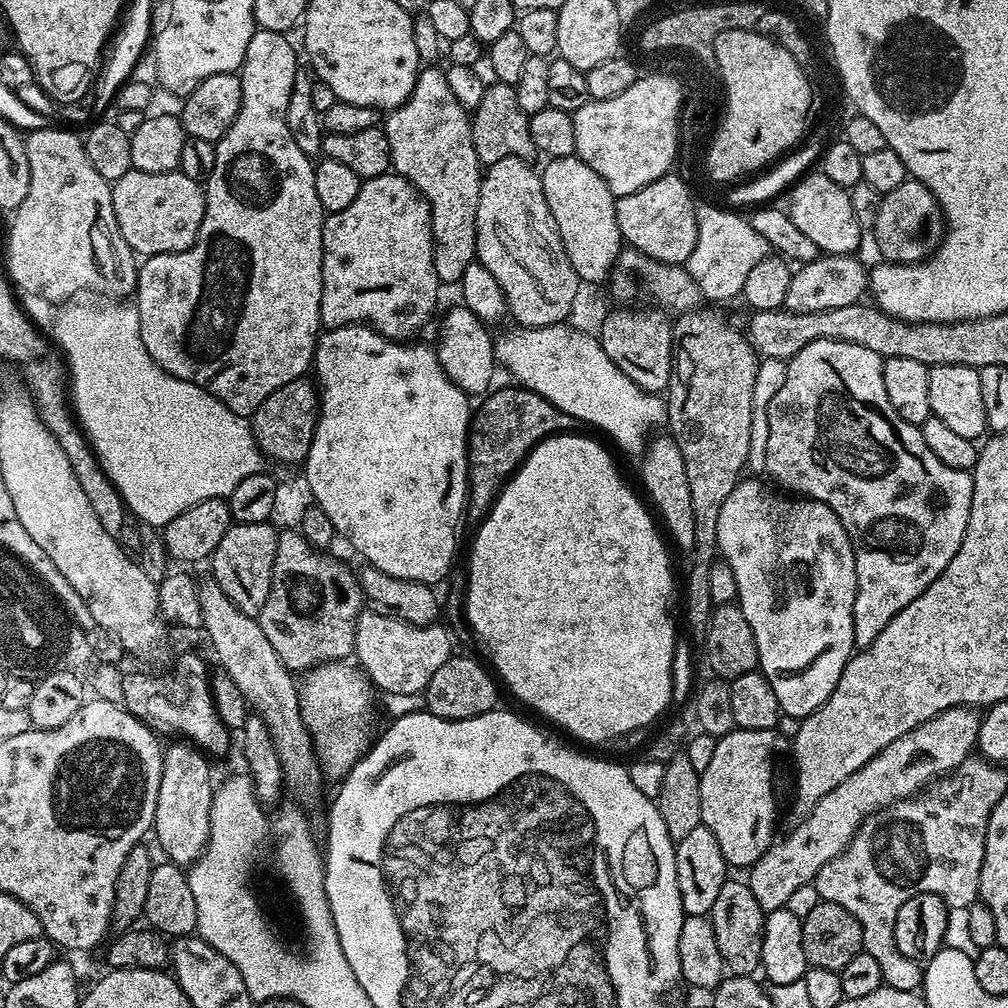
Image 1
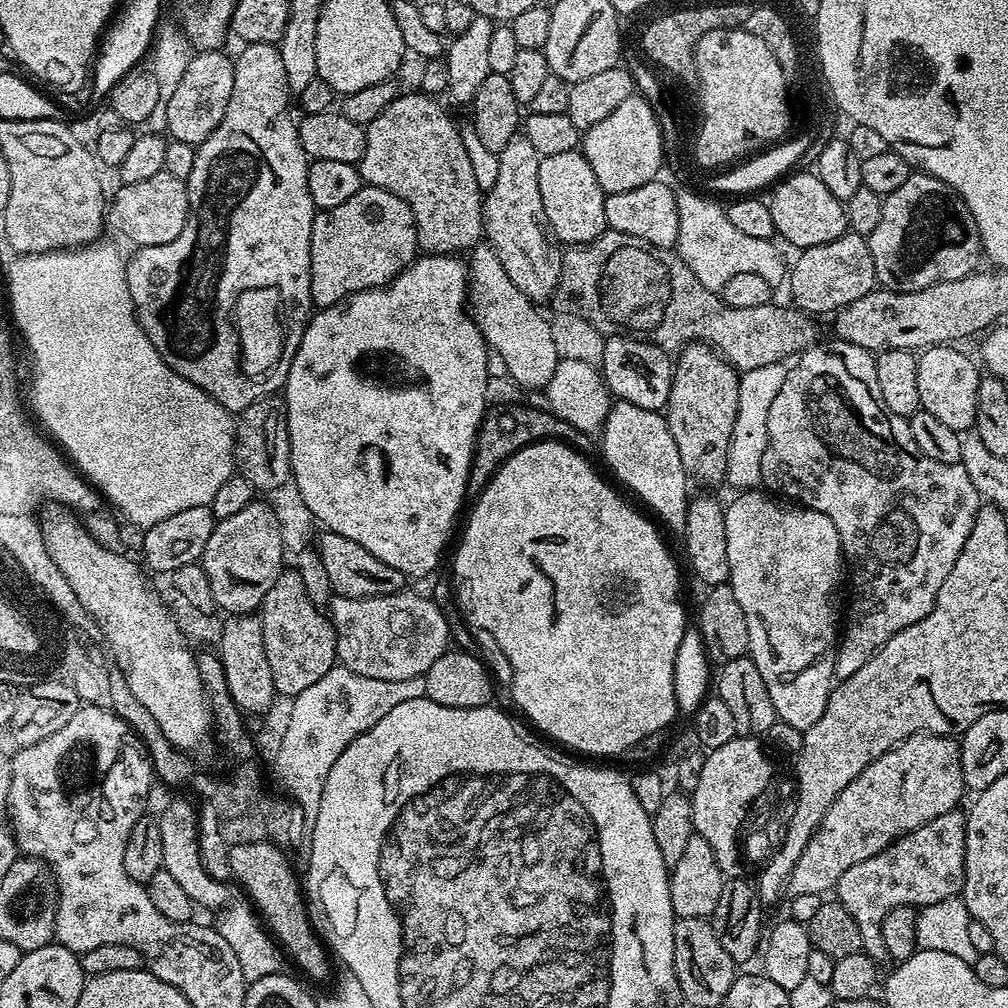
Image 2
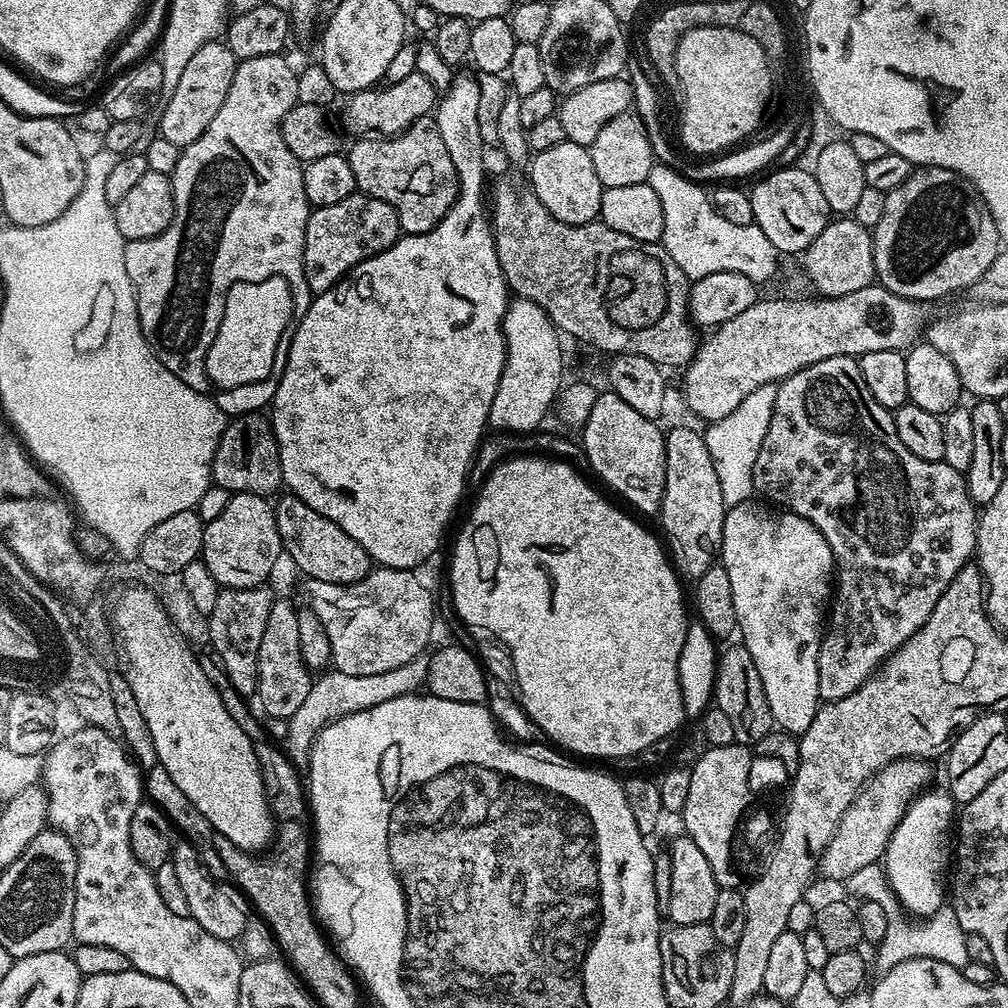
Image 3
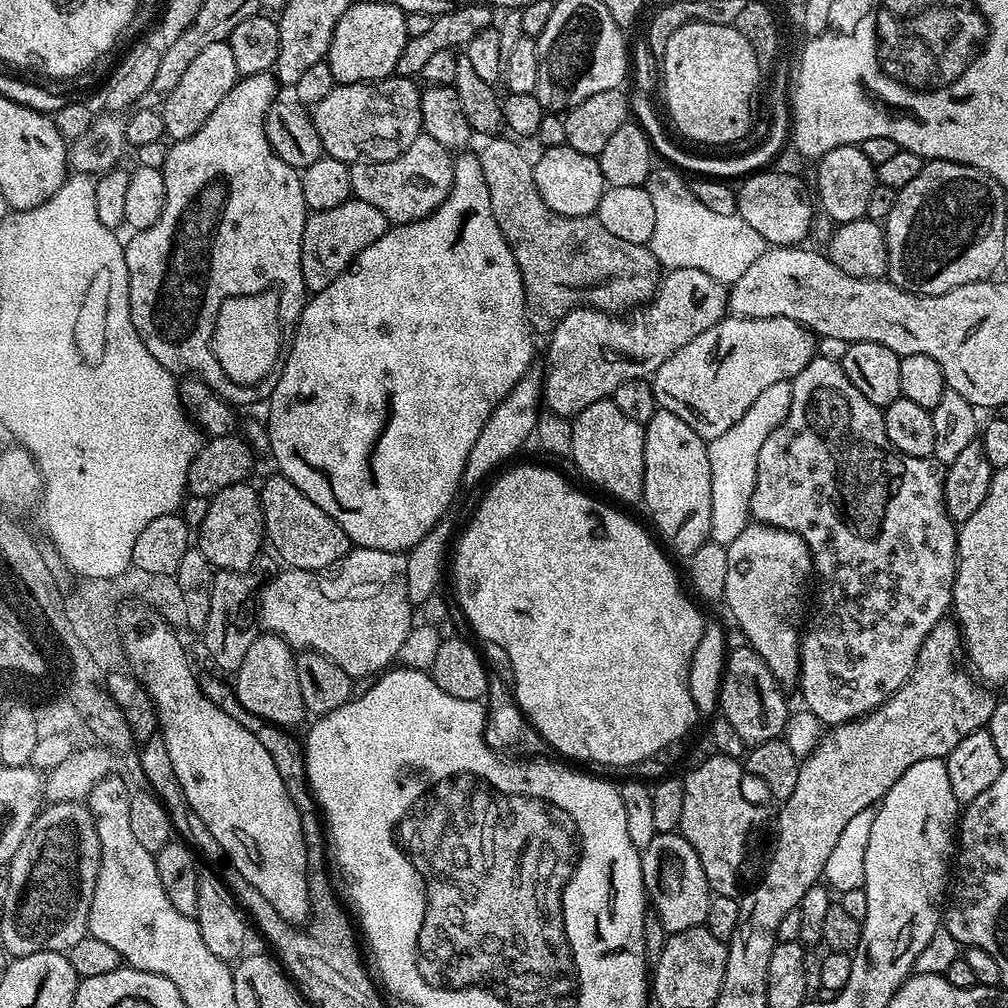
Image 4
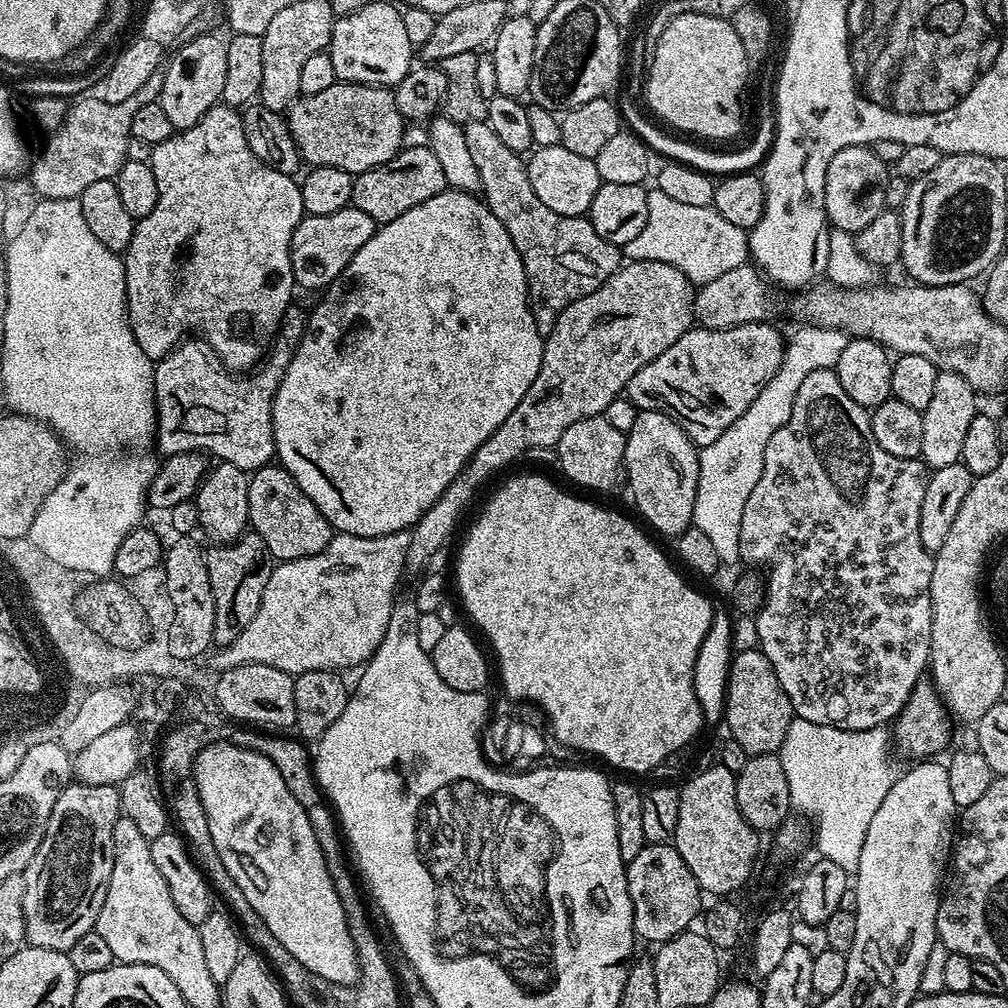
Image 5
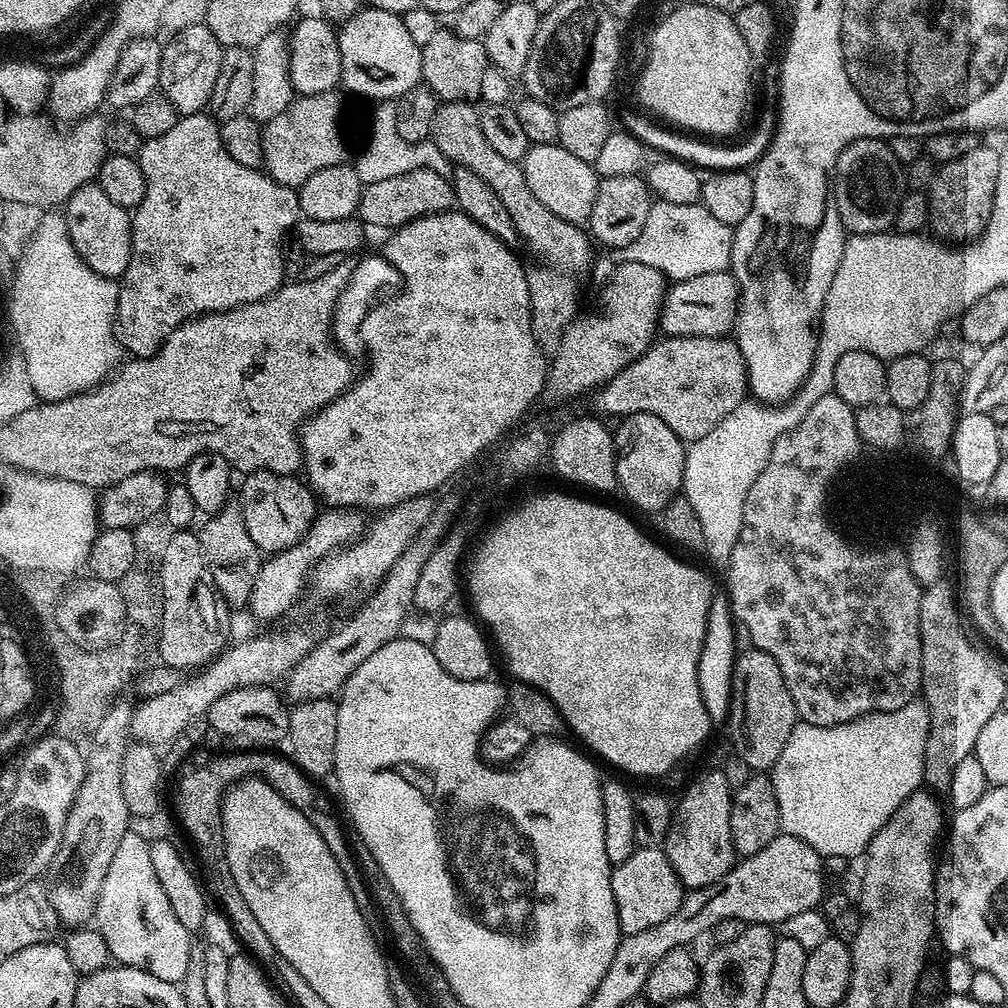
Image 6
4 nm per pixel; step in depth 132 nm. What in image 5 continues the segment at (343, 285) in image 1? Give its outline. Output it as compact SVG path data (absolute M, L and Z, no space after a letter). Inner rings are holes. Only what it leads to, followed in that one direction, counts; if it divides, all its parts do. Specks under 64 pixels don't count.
M351 206L342 210L334 210L334 214L305 215L300 225L294 230L290 262L292 263L292 279L304 288L324 288L332 284L348 271L350 258L370 242L378 225L370 214L362 214L362 210Z

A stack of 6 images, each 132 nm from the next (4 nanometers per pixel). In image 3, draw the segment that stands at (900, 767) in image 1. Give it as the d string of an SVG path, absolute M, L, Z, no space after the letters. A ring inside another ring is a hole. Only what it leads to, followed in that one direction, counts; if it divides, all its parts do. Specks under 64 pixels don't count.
M895 760L873 776L854 802L850 802L846 814L842 814L842 822L838 822L838 830L834 830L834 838L830 838L820 859L819 875L828 880L846 882L850 874L873 867L883 857L888 839L908 803L931 785L928 783L932 780L932 766L926 760Z

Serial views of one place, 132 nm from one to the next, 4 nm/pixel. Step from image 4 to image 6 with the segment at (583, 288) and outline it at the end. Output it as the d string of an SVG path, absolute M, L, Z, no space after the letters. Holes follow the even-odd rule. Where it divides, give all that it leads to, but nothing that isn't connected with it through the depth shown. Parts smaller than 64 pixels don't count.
M450 100L441 103L436 110L432 123L432 136L436 144L444 152L453 165L469 168L498 194L498 202L506 206L510 213L510 222L514 222L516 235L533 252L540 256L544 264L537 268L529 267L528 293L530 294L530 314L532 329L538 346L546 354L554 354L560 345L560 338L565 328L576 319L576 275L584 272L592 264L593 241L589 233L581 225L566 222L566 218L558 218L558 214L546 210L534 194L530 194L530 186L526 186L524 169L510 158L502 158L494 146L482 134L480 114L477 105L462 100Z

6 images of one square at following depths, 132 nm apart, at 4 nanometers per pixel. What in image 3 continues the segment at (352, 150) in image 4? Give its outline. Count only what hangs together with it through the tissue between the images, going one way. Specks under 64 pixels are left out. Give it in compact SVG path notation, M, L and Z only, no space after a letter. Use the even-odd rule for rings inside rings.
M415 71L400 82L351 93L347 100L342 112L342 122L352 133L350 135L358 138L369 136L391 138L404 132L415 121L429 115L438 102L438 93L428 78Z

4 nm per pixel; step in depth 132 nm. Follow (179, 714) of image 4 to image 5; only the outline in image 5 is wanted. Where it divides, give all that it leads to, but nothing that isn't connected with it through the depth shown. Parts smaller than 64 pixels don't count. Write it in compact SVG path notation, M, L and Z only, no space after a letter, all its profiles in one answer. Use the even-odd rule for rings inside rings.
M229 742L208 743L197 755L190 776L206 810L218 858L222 858L222 866L230 870L230 878L238 882L238 890L246 894L246 902L258 910L258 918L266 922L266 930L270 930L270 934L274 934L274 938L298 958L306 971L328 984L355 985L360 978L360 963L356 943L348 929L346 910L338 898L338 890L326 868L326 859L310 826L308 809L287 789L278 767L253 748Z

